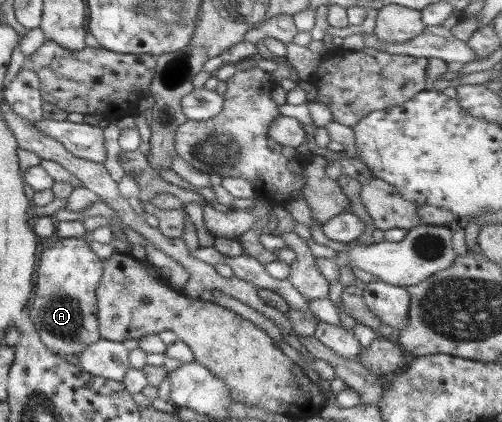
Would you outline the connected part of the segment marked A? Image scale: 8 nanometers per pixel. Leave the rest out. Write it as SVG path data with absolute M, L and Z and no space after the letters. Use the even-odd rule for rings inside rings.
M58 238L50 249L41 249L38 254L36 266L40 269L36 269L36 283L33 283L34 299L28 303L31 322L50 353L78 355L100 339L95 290L103 273L102 260L78 238Z

